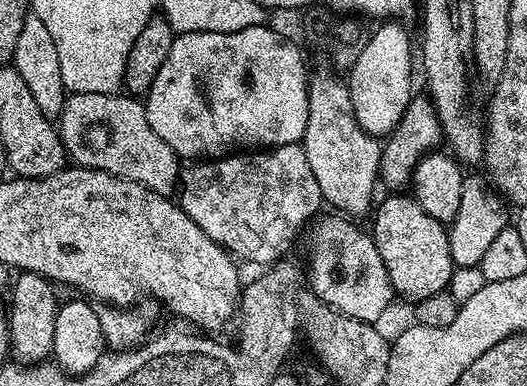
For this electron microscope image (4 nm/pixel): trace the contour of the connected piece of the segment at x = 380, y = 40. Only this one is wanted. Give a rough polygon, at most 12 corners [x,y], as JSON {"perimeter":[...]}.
{"perimeter":[[400,22],[371,33],[346,73],[354,118],[391,136],[410,106],[414,44]]}

